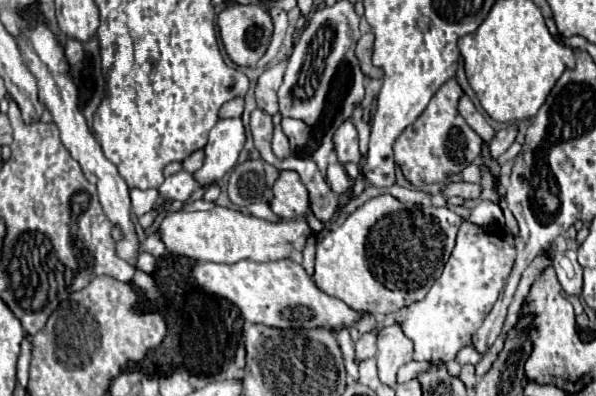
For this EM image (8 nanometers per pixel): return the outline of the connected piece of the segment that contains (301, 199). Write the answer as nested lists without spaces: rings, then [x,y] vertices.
[[[281,171],[279,179],[273,185],[271,209],[279,219],[301,219],[309,211],[309,197],[305,185],[299,181],[295,171]]]

